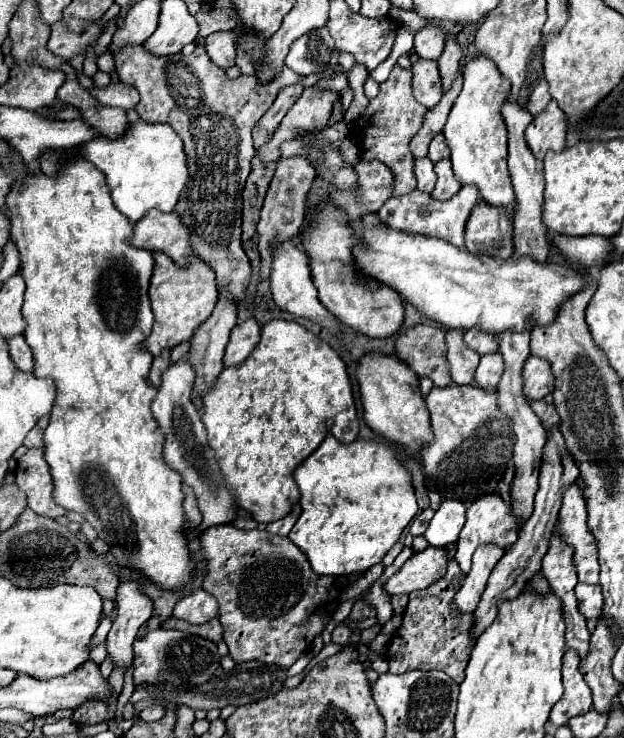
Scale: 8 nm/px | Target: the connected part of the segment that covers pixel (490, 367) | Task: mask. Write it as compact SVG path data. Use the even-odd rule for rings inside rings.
M499 351L481 355L481 363L475 373L475 385L481 389L487 389L487 391L495 391L499 377L503 373L503 367L505 367L505 363L503 363L503 355Z

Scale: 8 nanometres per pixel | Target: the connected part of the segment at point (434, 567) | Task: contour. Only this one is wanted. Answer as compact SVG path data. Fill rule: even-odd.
M429 545L427 549L413 553L405 561L405 565L387 581L385 587L391 595L427 589L445 575L447 563L449 563L447 549Z

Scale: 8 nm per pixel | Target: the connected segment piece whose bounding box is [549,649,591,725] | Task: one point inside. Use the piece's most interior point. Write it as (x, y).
(576, 700)

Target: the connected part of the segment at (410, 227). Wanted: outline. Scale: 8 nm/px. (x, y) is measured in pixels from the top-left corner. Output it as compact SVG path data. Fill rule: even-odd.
M463 185L455 197L451 197L449 201L435 201L425 193L419 193L417 189L401 195L401 197L391 197L391 201L387 201L387 205L383 205L383 209L379 209L379 217L393 229L399 229L403 233L417 233L417 235L425 235L425 237L437 237L443 239L459 249L465 249L463 245L463 231L465 231L465 223L471 215L471 209L475 207L479 199L479 189L475 189L475 185Z

